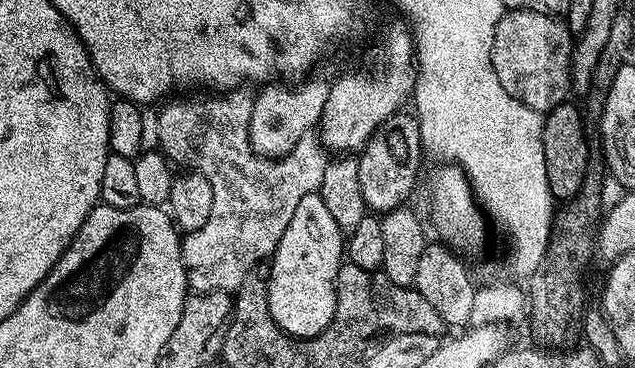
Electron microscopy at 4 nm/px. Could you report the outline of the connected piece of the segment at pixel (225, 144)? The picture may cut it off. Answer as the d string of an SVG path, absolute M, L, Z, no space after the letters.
M235 88L225 92L210 92L207 98L178 98L175 102L167 101L165 105L157 111L159 122L159 144L161 153L170 159L171 163L182 165L182 168L189 168L193 173L202 174L208 184L212 184L212 212L208 215L208 220L204 220L204 228L189 231L181 239L182 243L182 263L186 269L186 280L189 289L196 294L215 294L218 290L234 292L234 289L245 280L249 279L255 273L254 265L257 262L265 263L273 255L274 249L280 244L280 236L284 236L284 228L288 228L288 220L292 220L292 212L300 205L300 200L304 196L315 193L320 188L324 180L324 168L328 161L327 151L324 149L321 141L317 137L307 136L301 142L297 142L283 158L261 158L252 148L250 143L250 121L254 111L254 98L251 95L241 94L241 89Z

